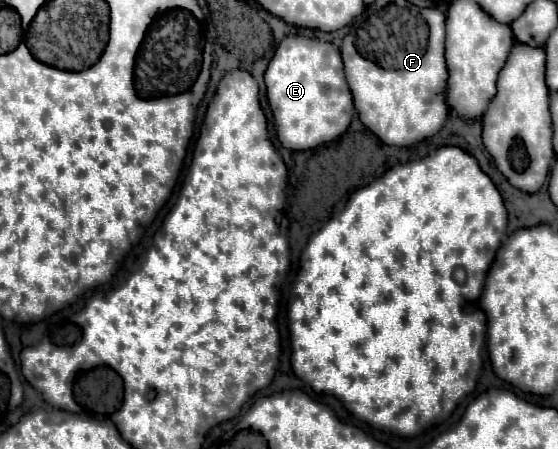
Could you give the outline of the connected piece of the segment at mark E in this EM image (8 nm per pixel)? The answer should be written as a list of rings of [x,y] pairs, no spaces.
[[[303,35],[285,37],[279,43],[267,67],[265,87],[267,87],[267,99],[269,99],[275,125],[277,125],[277,137],[289,149],[315,149],[321,143],[329,143],[337,139],[341,133],[345,133],[355,113],[353,97],[351,97],[351,91],[347,87],[345,73],[343,73],[343,61],[341,61],[339,47],[329,41],[321,41],[317,37],[303,37]]]

